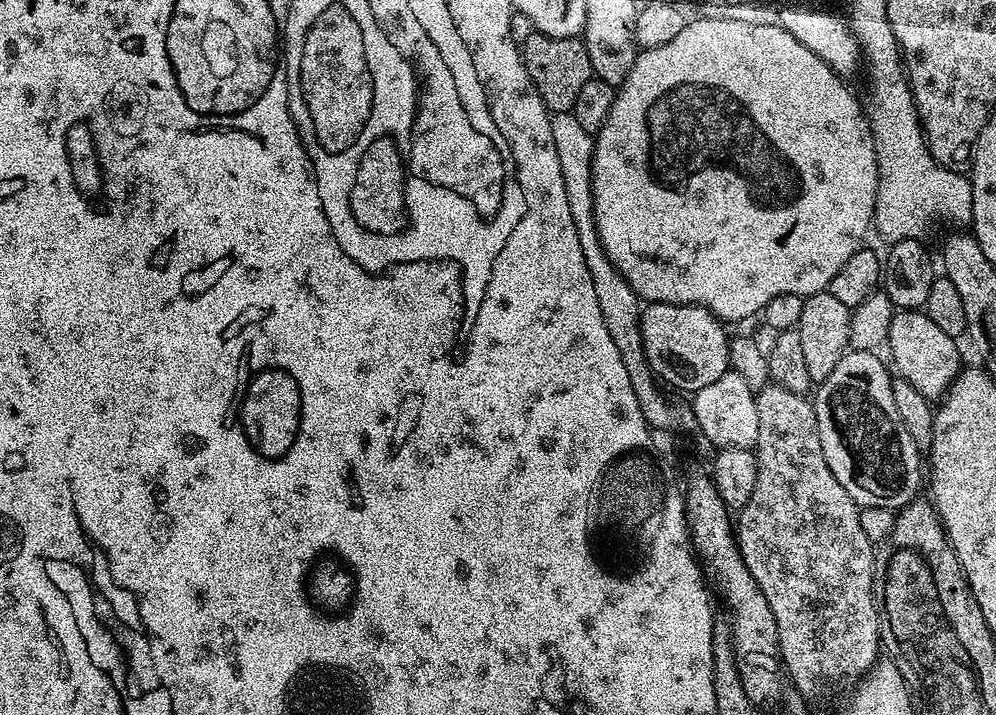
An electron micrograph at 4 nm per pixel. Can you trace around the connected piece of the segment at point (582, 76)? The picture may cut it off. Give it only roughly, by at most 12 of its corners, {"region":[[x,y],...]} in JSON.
{"region":[[534,30],[521,56],[552,114],[571,111],[593,77],[579,37]]}

